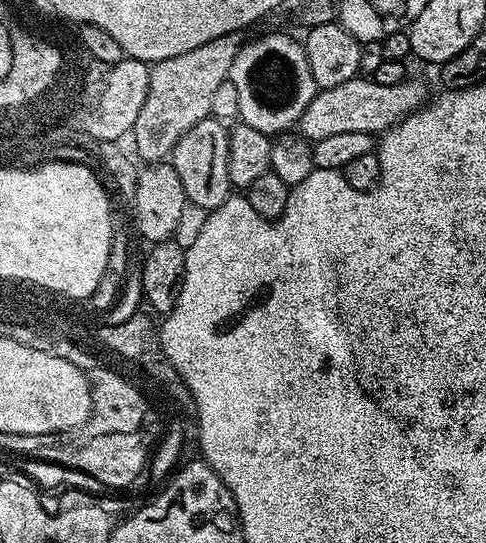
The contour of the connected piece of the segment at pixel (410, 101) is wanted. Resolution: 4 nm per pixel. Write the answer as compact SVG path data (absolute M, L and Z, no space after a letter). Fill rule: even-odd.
M355 76L342 85L321 88L306 107L298 122L298 131L310 142L320 141L326 137L341 133L364 132L369 135L385 133L392 127L397 127L414 111L419 111L428 102L426 87L418 79L407 77L396 85L380 85L373 77Z

